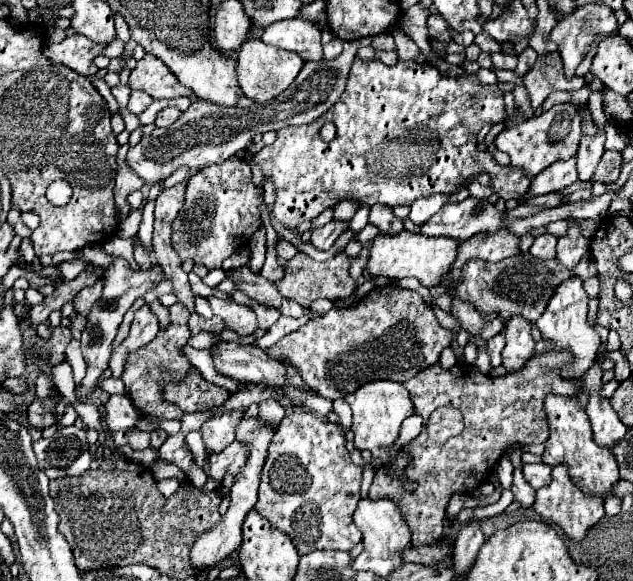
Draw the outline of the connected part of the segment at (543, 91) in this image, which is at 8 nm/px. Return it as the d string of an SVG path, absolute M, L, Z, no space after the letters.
M556 51L538 57L534 67L524 75L524 87L528 89L530 103L536 109L554 91L572 91L584 87L584 77L574 75L570 77L570 81L566 81L562 73L562 57L558 57Z

